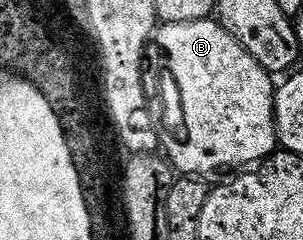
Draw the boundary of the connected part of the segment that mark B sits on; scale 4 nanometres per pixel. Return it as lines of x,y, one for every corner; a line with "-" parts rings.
216,19
158,23
149,35
147,60
157,71
165,124
181,128
181,140
174,142
171,155
178,173
209,178
212,172
236,164
253,166
274,155
279,144
273,115
275,84

